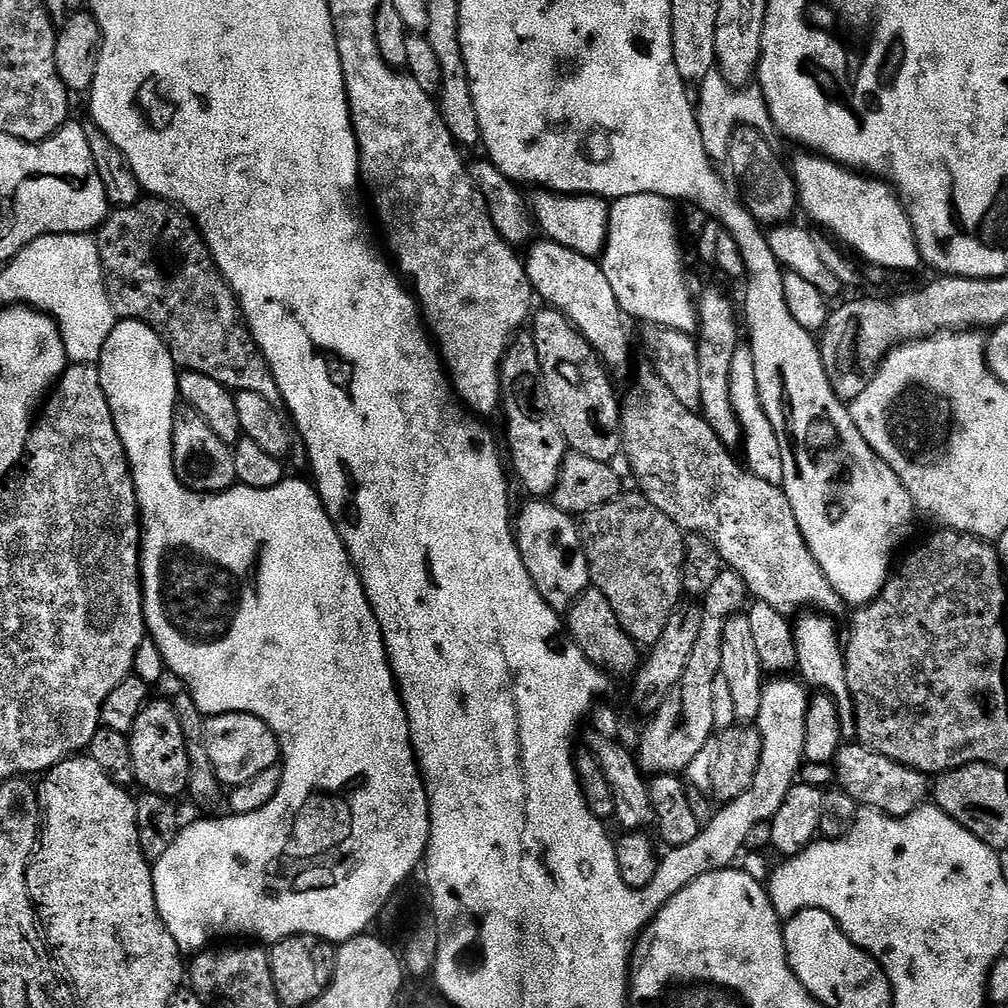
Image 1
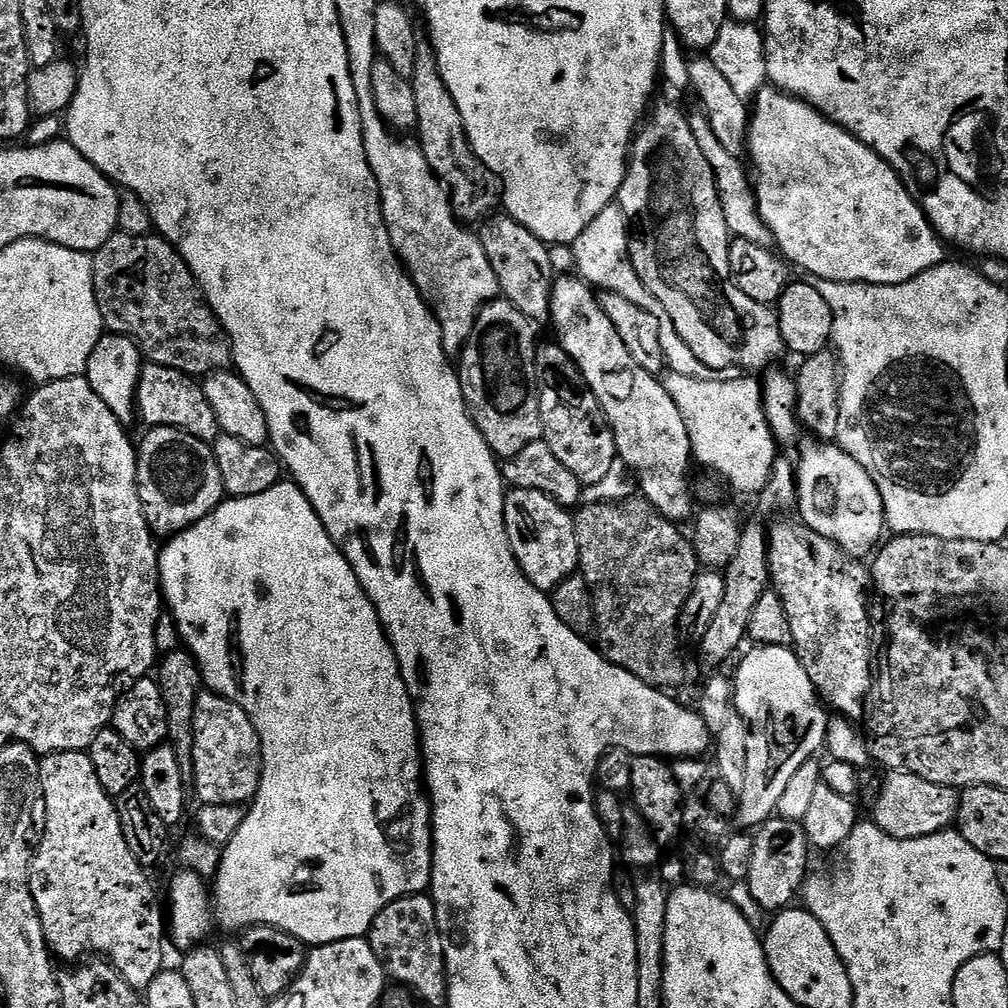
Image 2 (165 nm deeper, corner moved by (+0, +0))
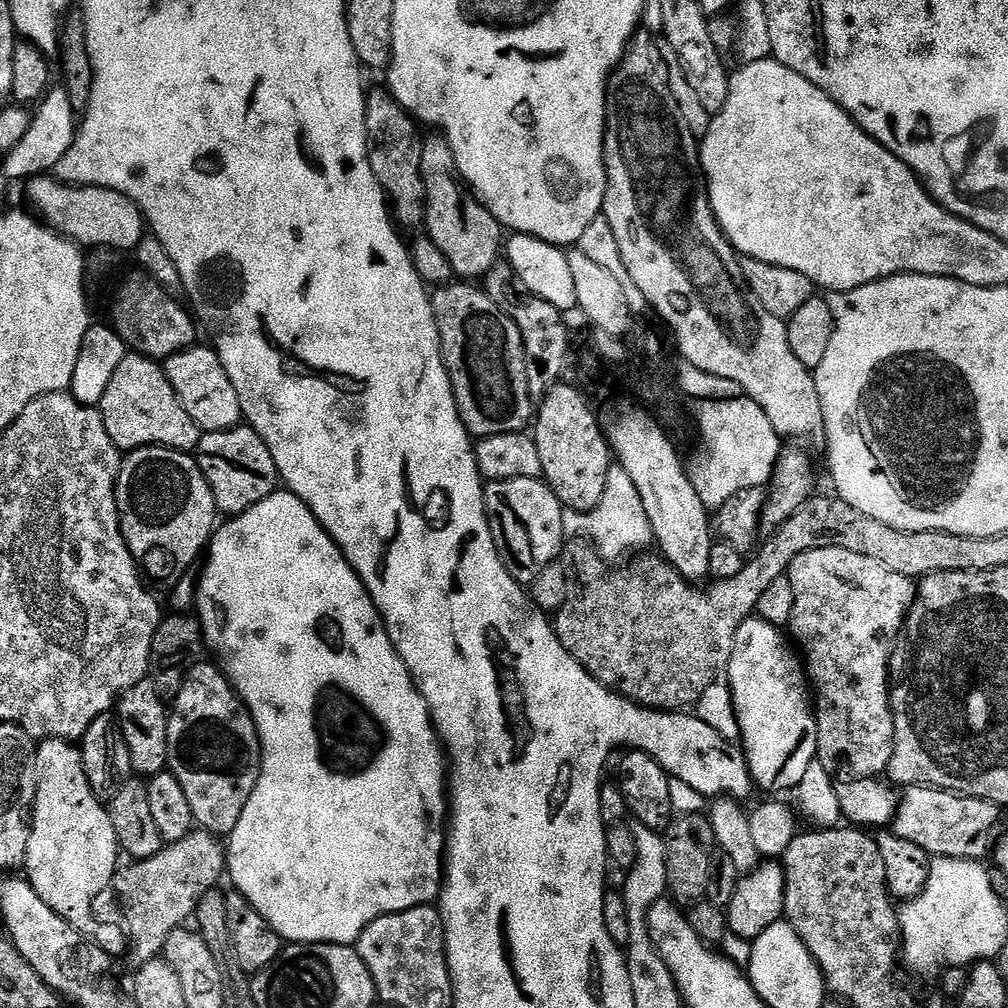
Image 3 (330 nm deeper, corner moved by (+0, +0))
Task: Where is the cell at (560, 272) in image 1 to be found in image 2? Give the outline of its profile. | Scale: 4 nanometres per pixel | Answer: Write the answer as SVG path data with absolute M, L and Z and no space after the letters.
M560 274L555 277L554 283L552 285L552 297L550 298L550 310L552 311L552 315L550 317L550 324L553 324L556 327L556 336L555 339L558 341L561 348L566 350L566 354L570 354L570 358L576 365L578 366L578 370L582 374L582 378L587 382L588 389L594 394L594 398L598 398L598 402L602 406L602 410L606 414L606 418L608 419L608 424L612 427L612 433L614 434L614 438L616 439L616 454L619 459L624 461L624 465L631 470L633 477L638 485L638 492L643 499L648 500L654 506L654 510L658 510L661 512L663 516L665 516L668 520L673 522L681 522L680 520L685 520L685 522L691 521L694 516L694 507L692 508L692 504L694 505L694 496L693 493L690 491L690 484L688 488L688 463L691 465L693 463L694 457L692 455L692 446L690 440L690 434L687 432L686 424L682 420L682 413L678 410L678 406L674 404L674 399L670 398L670 394L664 388L663 383L653 373L647 372L646 370L642 370L642 366L638 366L638 362L634 362L634 358L630 358L630 350L626 350L626 342L622 342L622 337L618 335L618 330L614 330L614 322L610 322L610 318L606 314L606 310L602 310L602 306L600 305L600 296L594 291L592 285L588 284L585 280L580 279L579 275L576 274Z

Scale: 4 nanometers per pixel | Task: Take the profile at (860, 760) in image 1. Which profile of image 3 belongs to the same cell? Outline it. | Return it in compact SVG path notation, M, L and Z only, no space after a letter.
M942 788L903 789L896 807L896 816L890 831L903 842L912 842L928 853L929 857L942 857L983 861L984 855L993 851L997 843L996 827L1000 824L1001 809L989 800L975 800L973 796L961 796L959 792L945 792Z

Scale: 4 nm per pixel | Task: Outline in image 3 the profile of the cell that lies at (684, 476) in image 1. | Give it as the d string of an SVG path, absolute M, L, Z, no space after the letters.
M837 548L806 550L806 554L798 554L786 575L790 586L794 586L790 636L792 632L791 639L798 648L800 643L799 651L806 665L806 675L814 689L818 762L833 774L839 773L839 768L845 768L848 771L845 773L852 778L883 777L894 754L890 665L894 645L908 618L908 611L912 609L912 602L916 599L917 585L913 577L894 574L886 570L882 562L874 562L874 558L850 554L850 550Z

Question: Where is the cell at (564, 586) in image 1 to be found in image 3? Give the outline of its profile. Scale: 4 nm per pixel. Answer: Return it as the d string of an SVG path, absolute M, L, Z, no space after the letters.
M510 478L484 485L484 505L494 546L509 574L522 585L530 586L546 566L557 563L566 543L566 509L543 479Z

